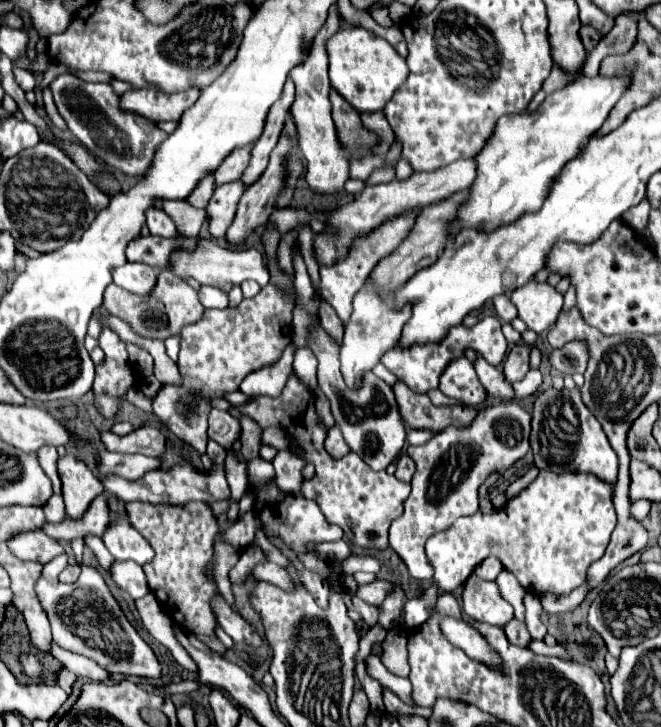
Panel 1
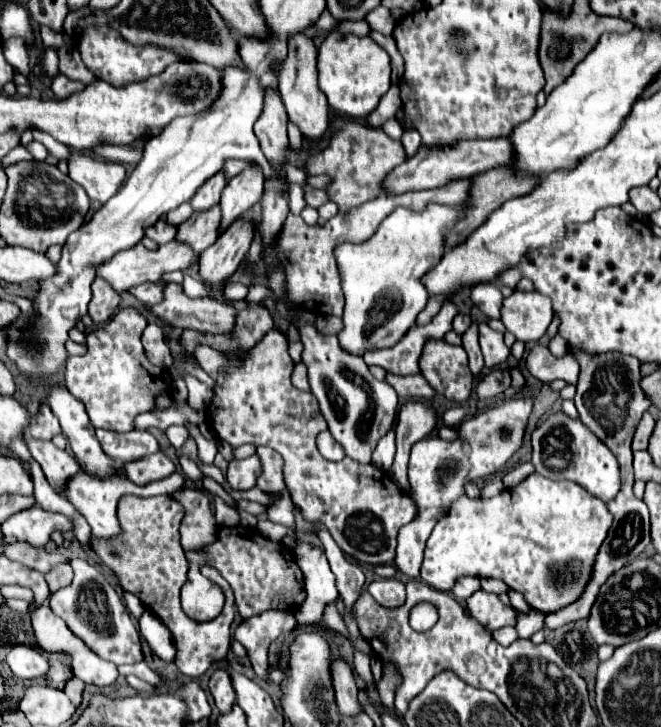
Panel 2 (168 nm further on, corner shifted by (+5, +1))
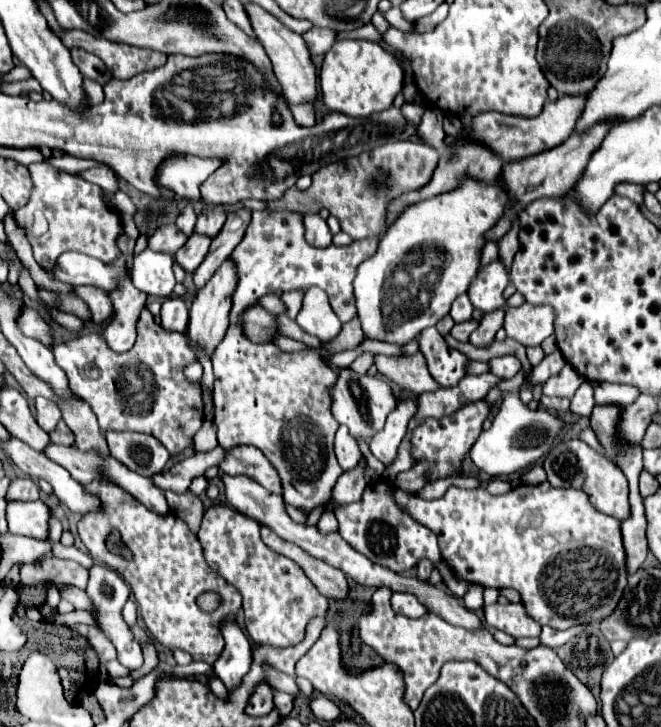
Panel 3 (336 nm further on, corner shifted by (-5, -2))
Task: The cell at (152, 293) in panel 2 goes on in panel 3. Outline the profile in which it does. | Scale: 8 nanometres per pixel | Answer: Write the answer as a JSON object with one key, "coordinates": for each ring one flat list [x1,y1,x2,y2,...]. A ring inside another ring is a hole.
{"coordinates":[[168,296,162,302,162,326,168,330,184,332,188,326,188,308,184,298]]}

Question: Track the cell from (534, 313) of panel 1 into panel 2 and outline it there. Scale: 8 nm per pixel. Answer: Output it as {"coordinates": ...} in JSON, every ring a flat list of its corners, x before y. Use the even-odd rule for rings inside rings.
{"coordinates":[[514,291,504,299,500,321,522,343,536,343,552,323,552,303,536,291]]}

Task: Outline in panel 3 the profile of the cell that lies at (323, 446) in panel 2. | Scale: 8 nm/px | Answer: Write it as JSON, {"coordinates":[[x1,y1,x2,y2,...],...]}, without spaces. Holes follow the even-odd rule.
{"coordinates":[[340,426,338,432,336,432,334,452,336,452,336,458,338,458,338,462,340,462,340,466,344,470,354,468,360,462,360,458,362,458,360,448,358,448,356,440,348,434,348,428,346,426]]}

